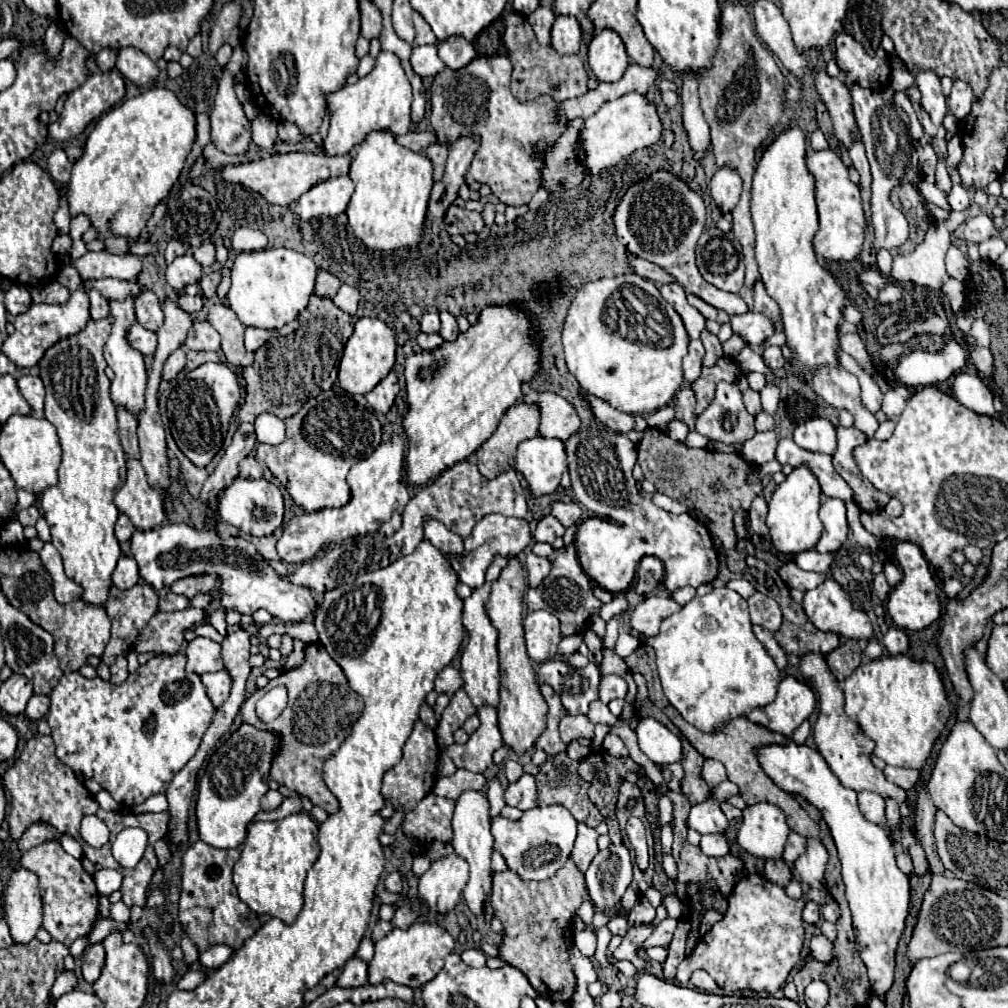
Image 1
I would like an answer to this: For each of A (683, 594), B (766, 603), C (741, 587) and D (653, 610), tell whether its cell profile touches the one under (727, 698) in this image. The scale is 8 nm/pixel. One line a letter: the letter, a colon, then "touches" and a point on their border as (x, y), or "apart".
A: touches (690, 601)
B: touches (748, 612)
C: touches (736, 592)
D: touches (664, 619)

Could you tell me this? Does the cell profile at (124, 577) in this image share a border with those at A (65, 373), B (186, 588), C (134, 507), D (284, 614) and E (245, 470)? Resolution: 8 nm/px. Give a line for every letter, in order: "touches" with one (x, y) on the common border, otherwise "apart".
A: touches (114, 569)
B: apart
C: apart
D: touches (136, 566)
E: apart

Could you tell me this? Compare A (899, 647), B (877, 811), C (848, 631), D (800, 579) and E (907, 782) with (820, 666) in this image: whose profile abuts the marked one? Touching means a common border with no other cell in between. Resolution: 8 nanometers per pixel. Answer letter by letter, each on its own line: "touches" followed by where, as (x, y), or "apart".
A: apart
B: touches (873, 792)
C: apart
D: apart
E: touches (892, 782)

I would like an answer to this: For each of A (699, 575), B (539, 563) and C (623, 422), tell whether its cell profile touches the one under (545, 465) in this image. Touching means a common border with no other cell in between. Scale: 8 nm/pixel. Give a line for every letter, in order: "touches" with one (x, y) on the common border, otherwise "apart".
A: touches (565, 455)
B: apart
C: apart

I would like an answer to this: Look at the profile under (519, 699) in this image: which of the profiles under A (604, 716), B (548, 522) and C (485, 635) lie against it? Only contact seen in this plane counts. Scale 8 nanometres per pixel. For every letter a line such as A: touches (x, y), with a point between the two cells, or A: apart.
A: apart
B: apart
C: touches (496, 630)

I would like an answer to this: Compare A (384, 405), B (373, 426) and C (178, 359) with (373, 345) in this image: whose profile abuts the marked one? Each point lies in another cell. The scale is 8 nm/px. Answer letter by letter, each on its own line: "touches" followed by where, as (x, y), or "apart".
A: touches (377, 384)
B: touches (353, 393)
C: apart

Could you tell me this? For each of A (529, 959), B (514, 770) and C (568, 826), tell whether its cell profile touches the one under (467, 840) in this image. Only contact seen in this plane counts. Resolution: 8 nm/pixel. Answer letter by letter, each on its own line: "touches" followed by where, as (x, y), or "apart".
A: touches (491, 886)
B: apart
C: touches (492, 834)

